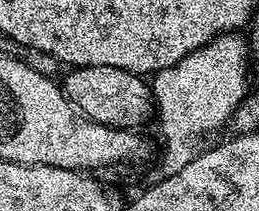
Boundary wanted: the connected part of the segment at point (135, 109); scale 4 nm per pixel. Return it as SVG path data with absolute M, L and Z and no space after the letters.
M79 65L68 70L63 80L65 97L77 112L90 121L107 125L111 129L136 130L155 113L150 82L140 73L123 71L119 67L91 67Z

